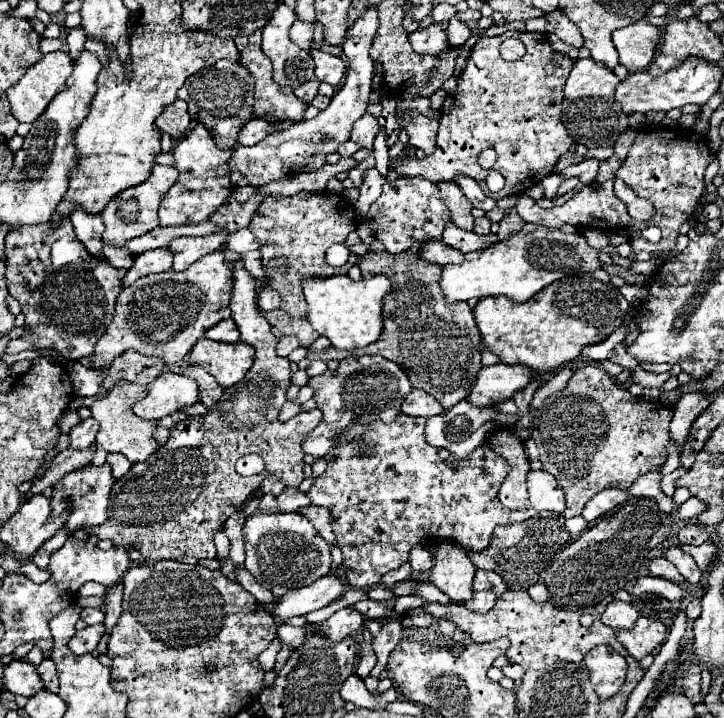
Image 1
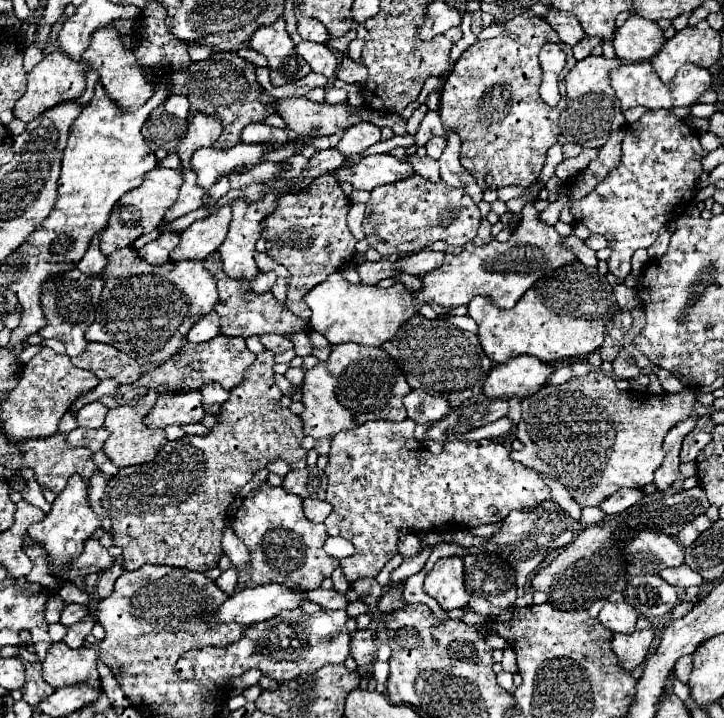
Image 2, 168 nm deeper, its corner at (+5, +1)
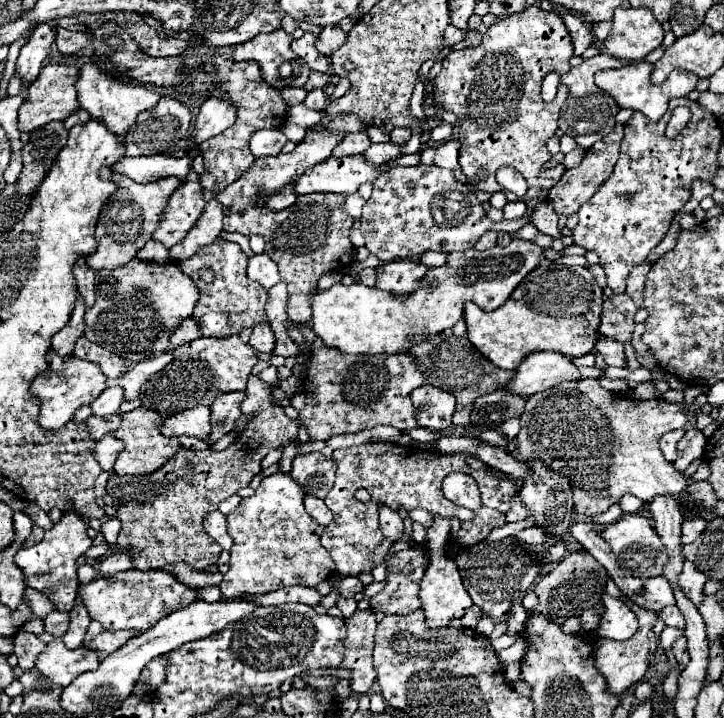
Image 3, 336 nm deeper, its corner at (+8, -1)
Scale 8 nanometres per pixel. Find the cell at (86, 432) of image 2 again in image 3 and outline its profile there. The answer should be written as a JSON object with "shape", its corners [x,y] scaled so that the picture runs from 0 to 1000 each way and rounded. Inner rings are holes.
{"shape":[[[159,575],[156,581],[148,581],[148,584],[137,584],[137,581],[128,581],[128,578],[126,578],[117,589],[120,589],[120,600],[123,600],[126,614],[134,617],[134,614],[140,614],[145,606],[156,603],[159,597],[164,597],[164,592],[167,592],[167,578]]]}

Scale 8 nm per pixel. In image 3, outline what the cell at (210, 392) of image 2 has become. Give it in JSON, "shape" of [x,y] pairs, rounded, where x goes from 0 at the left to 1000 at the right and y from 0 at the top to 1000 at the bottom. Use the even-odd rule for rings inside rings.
{"shape":[[[302,547],[297,553],[297,558],[291,561],[291,609],[289,609],[289,617],[305,611],[311,603],[316,603],[322,597],[325,584],[333,581],[333,570],[330,570],[333,558],[336,558],[336,547]]]}

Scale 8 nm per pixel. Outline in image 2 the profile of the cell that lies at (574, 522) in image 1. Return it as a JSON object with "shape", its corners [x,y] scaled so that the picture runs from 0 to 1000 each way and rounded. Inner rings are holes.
{"shape":[[[829,706],[804,709],[804,723],[801,723],[804,731],[820,731],[820,728],[829,728],[831,723],[837,723],[837,714]]]}

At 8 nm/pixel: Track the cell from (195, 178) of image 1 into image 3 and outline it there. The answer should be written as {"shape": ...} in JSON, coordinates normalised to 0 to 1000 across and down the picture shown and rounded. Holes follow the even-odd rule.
{"shape":[[[286,138],[278,146],[275,160],[267,171],[264,196],[269,196],[275,202],[275,199],[286,196],[289,191],[297,191],[297,188],[308,185],[322,171],[325,171],[325,149],[319,149],[316,141]]]}

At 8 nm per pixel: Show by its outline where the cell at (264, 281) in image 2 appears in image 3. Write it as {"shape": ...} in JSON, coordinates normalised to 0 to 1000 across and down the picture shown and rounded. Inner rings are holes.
{"shape":[[[352,355],[344,361],[344,372],[341,372],[341,386],[347,391],[360,394],[363,400],[374,403],[380,394],[385,394],[385,377],[383,369],[369,358],[369,355]]]}

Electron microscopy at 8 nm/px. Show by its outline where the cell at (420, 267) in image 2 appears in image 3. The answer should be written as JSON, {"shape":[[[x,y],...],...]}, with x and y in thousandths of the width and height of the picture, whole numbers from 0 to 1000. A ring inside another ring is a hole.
{"shape":[[[540,364],[521,372],[521,400],[543,408],[568,408],[579,403],[581,389],[595,372],[579,364]]]}

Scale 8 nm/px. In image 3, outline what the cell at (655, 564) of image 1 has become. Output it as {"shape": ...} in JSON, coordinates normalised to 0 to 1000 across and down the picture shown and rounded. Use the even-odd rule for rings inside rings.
{"shape":[[[954,781],[943,784],[943,795],[935,804],[935,815],[941,818],[941,823],[960,840],[965,843],[971,837],[971,815],[974,815],[974,804],[971,798],[965,798],[960,792],[960,787],[954,787]]]}

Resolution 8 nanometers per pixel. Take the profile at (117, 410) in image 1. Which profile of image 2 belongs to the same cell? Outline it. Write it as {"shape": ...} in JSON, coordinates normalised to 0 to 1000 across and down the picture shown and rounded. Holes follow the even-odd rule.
{"shape":[[[204,545],[202,550],[191,553],[191,564],[166,564],[149,572],[146,578],[146,589],[144,595],[152,600],[152,609],[144,617],[144,628],[146,634],[152,634],[152,639],[163,648],[163,650],[180,650],[180,648],[193,648],[193,645],[204,645],[207,639],[213,639],[218,634],[218,628],[224,625],[224,620],[232,617],[227,597],[207,597],[199,589],[199,581],[207,575],[207,570],[213,567],[215,556],[213,556],[213,545]]]}

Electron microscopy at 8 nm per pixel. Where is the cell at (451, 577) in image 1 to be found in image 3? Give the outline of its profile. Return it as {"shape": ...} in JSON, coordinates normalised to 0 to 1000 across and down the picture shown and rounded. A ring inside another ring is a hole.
{"shape":[[[599,717],[598,720],[598,730],[590,737],[593,787],[590,787],[590,795],[581,806],[579,834],[581,834],[581,845],[587,848],[590,870],[595,876],[604,876],[604,873],[617,873],[620,865],[628,862],[628,859],[640,859],[642,851],[653,843],[653,837],[651,837],[648,826],[640,820],[640,812],[637,812],[628,781],[623,781],[615,769],[623,741],[622,723],[612,723],[608,717]]]}

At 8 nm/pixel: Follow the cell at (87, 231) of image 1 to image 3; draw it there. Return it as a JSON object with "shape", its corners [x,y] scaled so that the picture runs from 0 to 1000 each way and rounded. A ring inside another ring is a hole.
{"shape":[[[109,358],[101,369],[101,383],[106,389],[106,405],[117,414],[120,428],[131,419],[131,377],[120,369],[117,358]]]}

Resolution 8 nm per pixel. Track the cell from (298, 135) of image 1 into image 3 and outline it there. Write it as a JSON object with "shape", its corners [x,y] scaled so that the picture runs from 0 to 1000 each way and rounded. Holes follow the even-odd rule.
{"shape":[[[209,216],[209,219],[173,219],[173,224],[156,230],[159,238],[175,244],[192,255],[220,252],[222,247],[244,247],[247,252],[258,252],[264,238],[264,221],[256,216],[250,221],[231,216]]]}

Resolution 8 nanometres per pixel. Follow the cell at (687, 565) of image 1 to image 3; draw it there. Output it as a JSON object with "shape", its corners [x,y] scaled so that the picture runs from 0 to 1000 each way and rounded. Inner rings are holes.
{"shape":[[[860,717],[855,726],[836,734],[830,740],[830,748],[844,759],[858,792],[869,795],[872,801],[877,801],[883,806],[896,806],[896,804],[916,801],[916,790],[921,787],[919,759],[916,759],[913,748],[905,742],[905,737],[899,734],[899,728],[891,720],[885,720],[885,717]]]}

